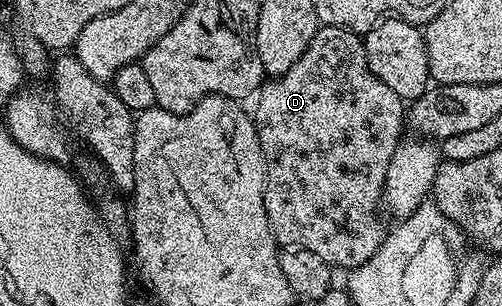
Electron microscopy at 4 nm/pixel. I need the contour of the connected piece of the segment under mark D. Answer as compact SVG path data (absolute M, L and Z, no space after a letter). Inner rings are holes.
M322 26L317 32L316 36L312 36L312 44L308 44L308 48L304 48L304 56L300 56L300 60L296 60L296 64L292 64L292 68L288 68L288 72L284 72L279 78L270 78L257 91L256 99L258 103L255 104L254 110L252 106L252 117L254 119L254 127L258 133L258 139L260 140L260 148L262 149L262 155L266 161L266 187L264 188L264 212L268 212L268 224L272 228L274 233L274 240L278 243L279 247L285 248L288 246L299 246L300 248L308 248L308 252L316 252L316 256L320 256L320 260L324 260L332 268L338 268L343 266L346 272L355 270L356 267L365 264L370 257L372 257L376 251L380 248L380 244L386 238L388 233L387 227L382 227L382 222L378 219L378 206L383 205L384 191L386 188L386 173L388 172L388 160L392 160L392 152L396 152L400 137L402 135L402 122L404 126L404 99L400 96L396 96L396 92L392 92L392 88L388 88L388 84L384 84L384 80L380 80L372 72L372 68L368 68L368 56L366 55L366 43L359 35L353 34L351 30L345 30L344 28L336 28L335 26Z

